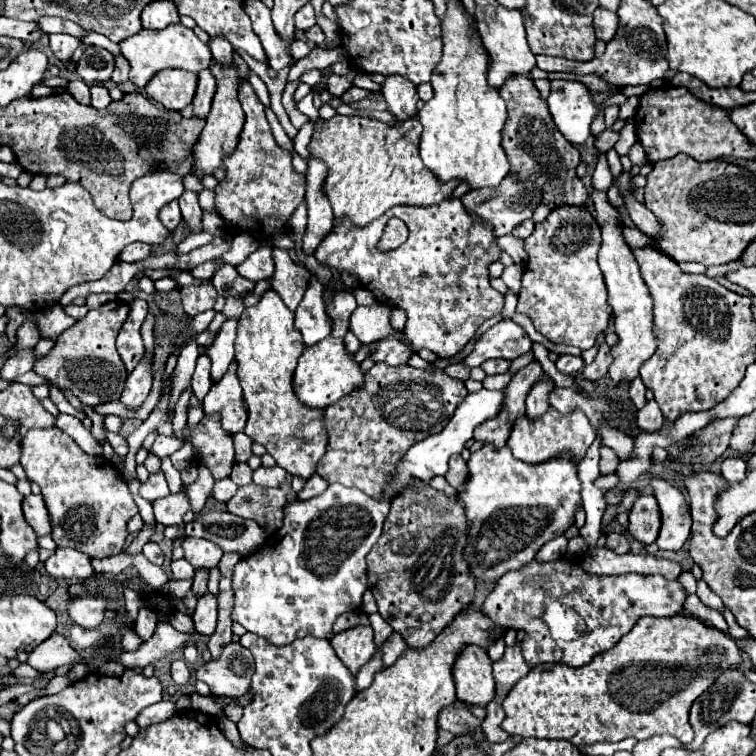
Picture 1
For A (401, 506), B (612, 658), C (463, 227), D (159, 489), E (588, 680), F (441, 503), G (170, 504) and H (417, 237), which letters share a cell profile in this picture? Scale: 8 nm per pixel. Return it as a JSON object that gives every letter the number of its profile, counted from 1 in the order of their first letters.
{"A":1,"B":2,"C":3,"D":4,"E":2,"F":1,"G":5,"H":3}

